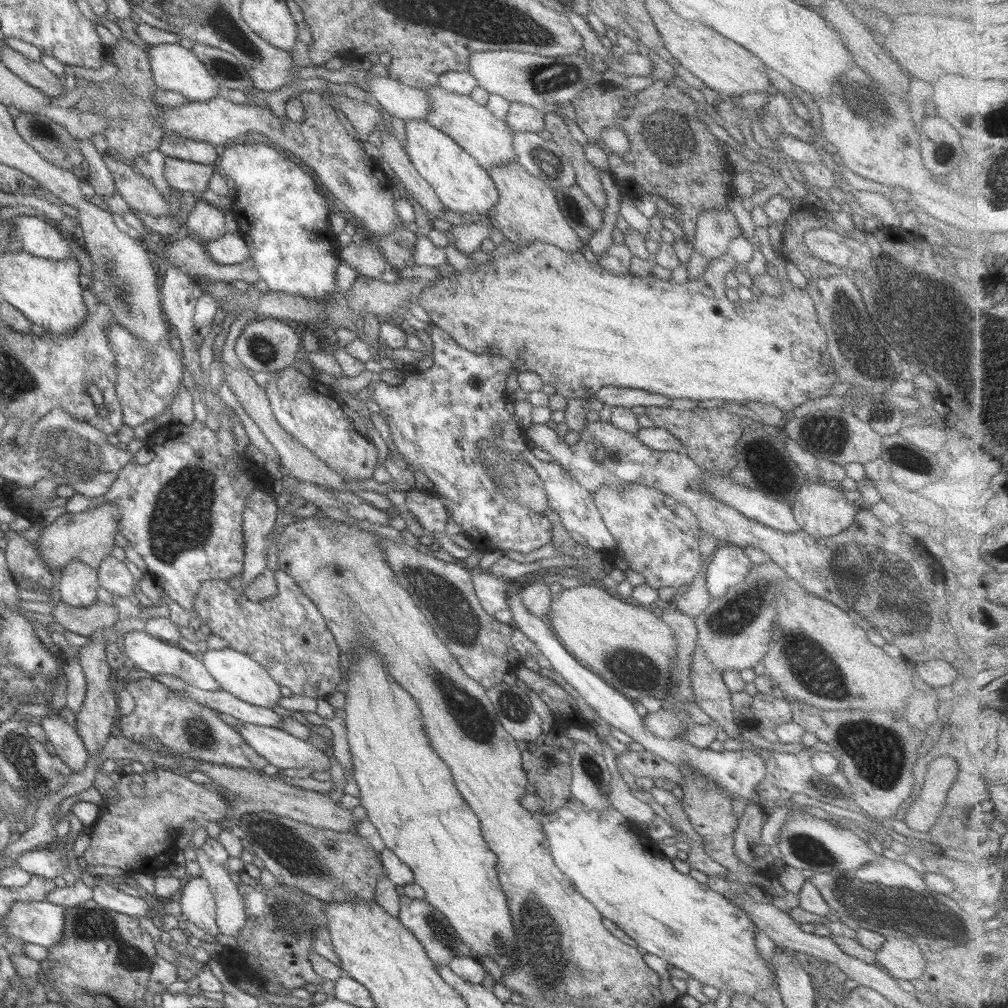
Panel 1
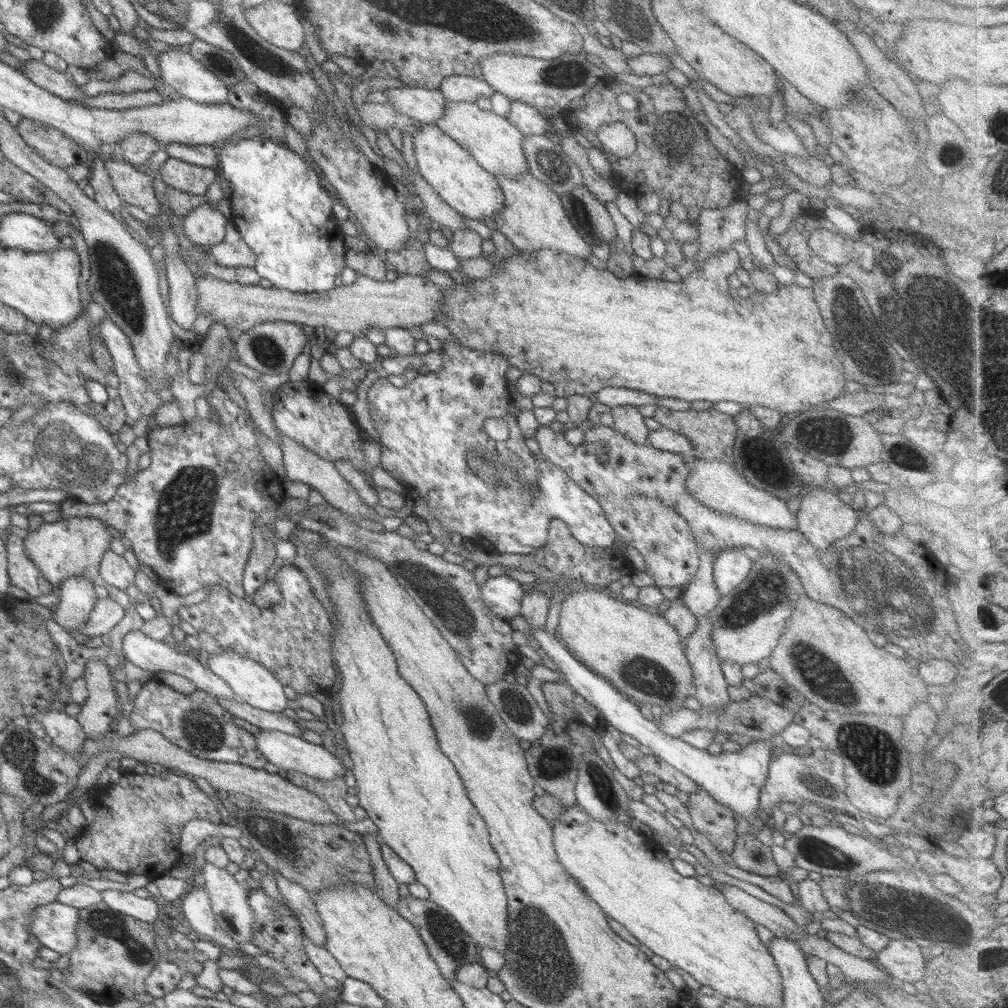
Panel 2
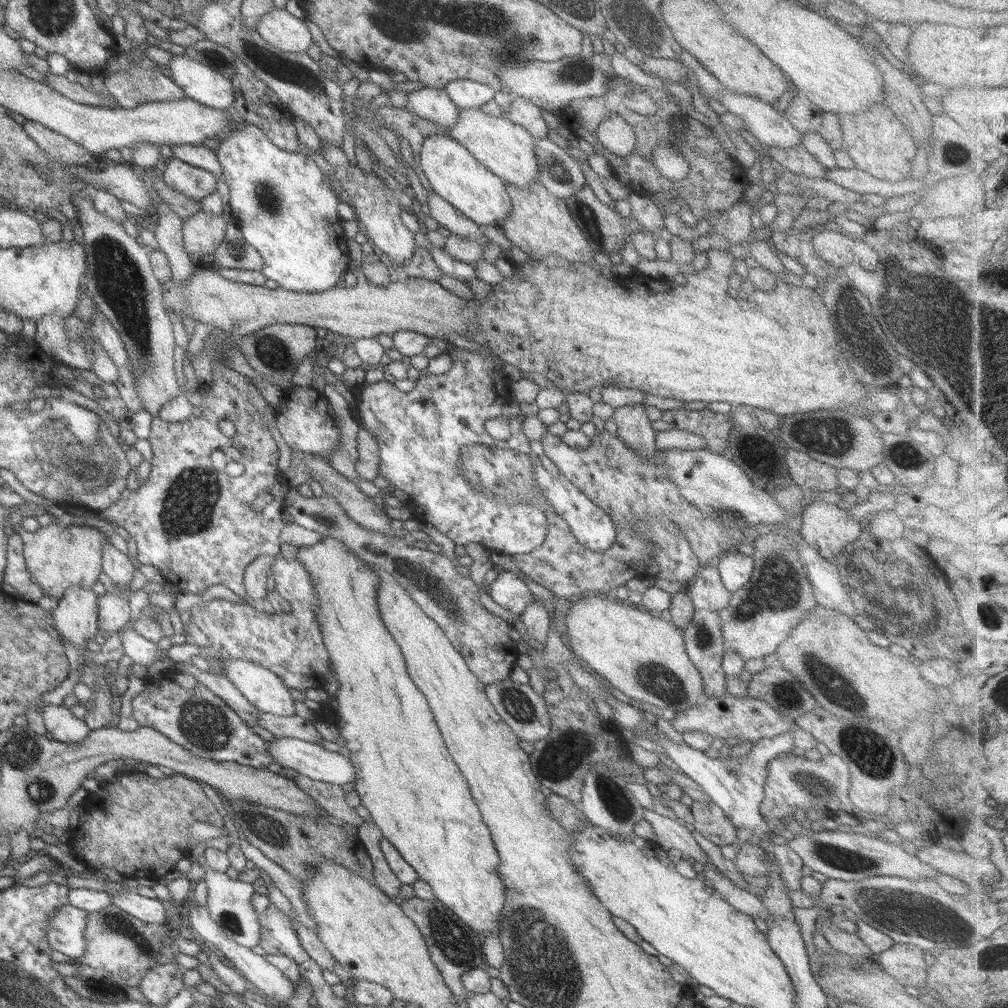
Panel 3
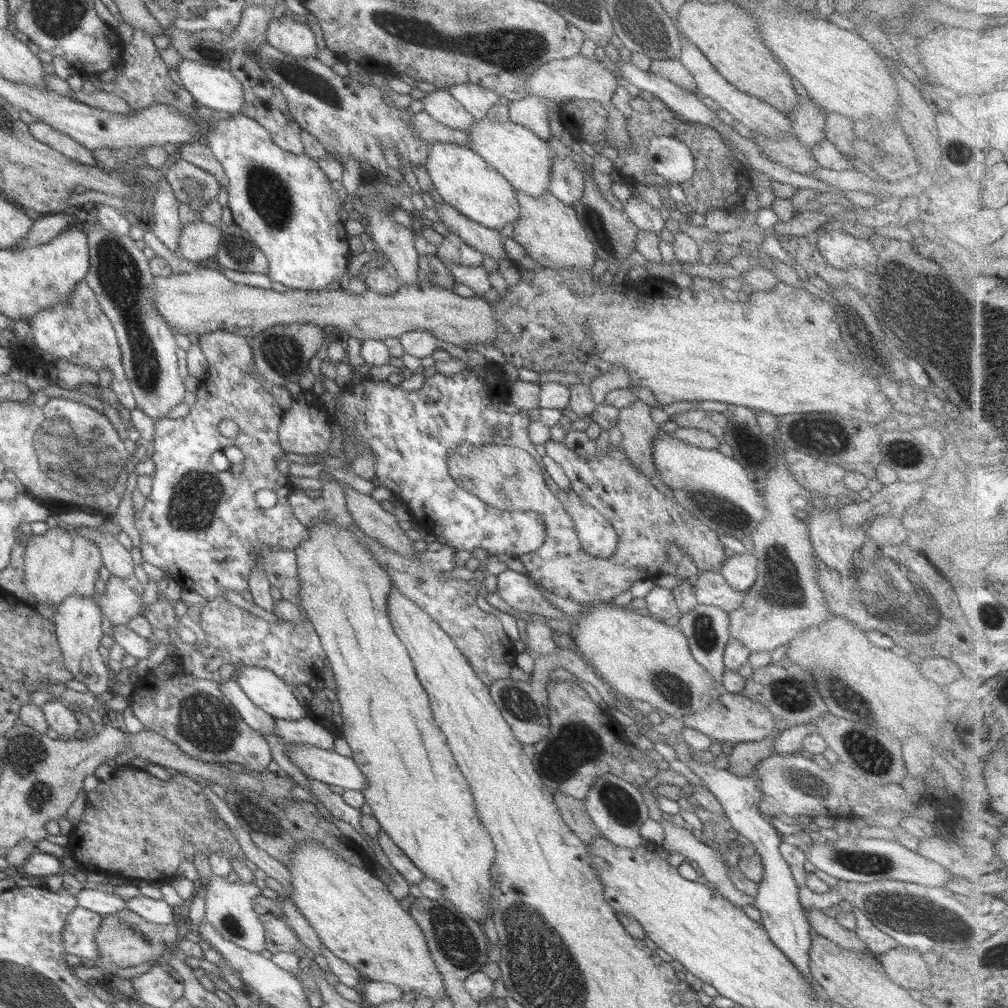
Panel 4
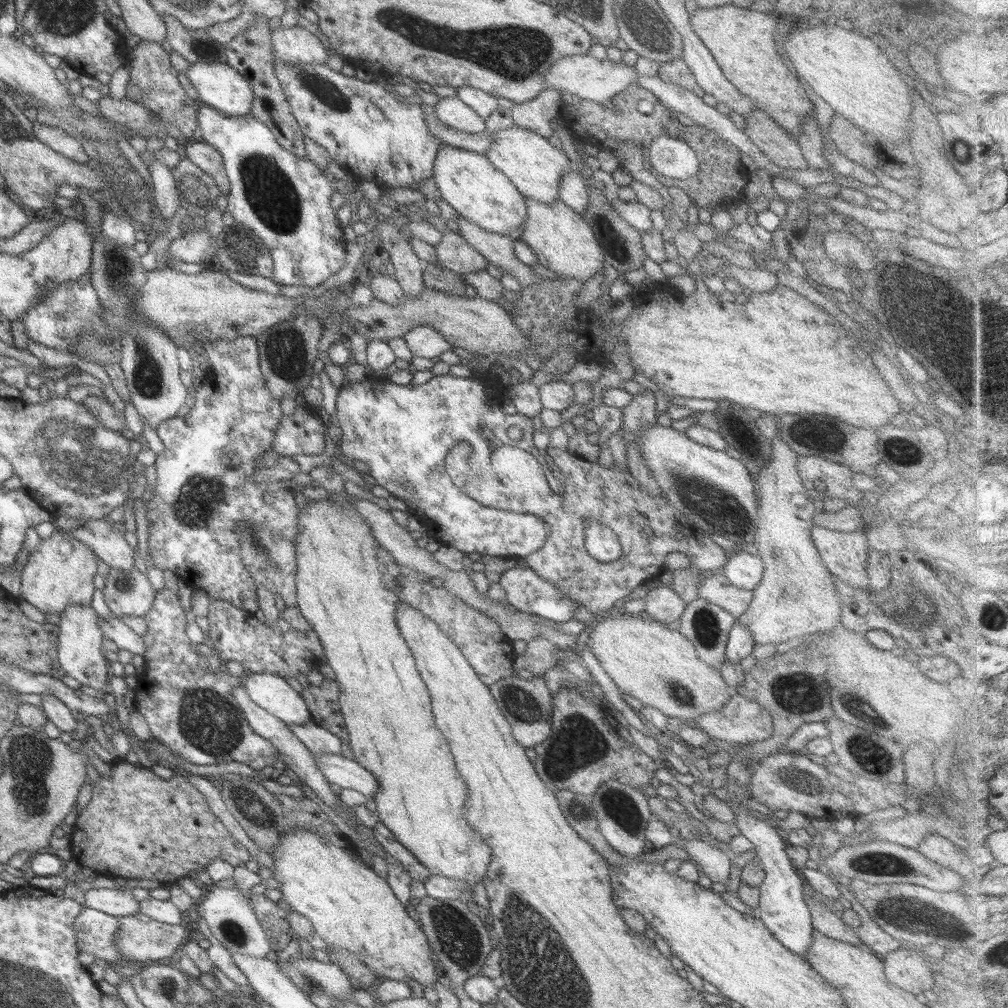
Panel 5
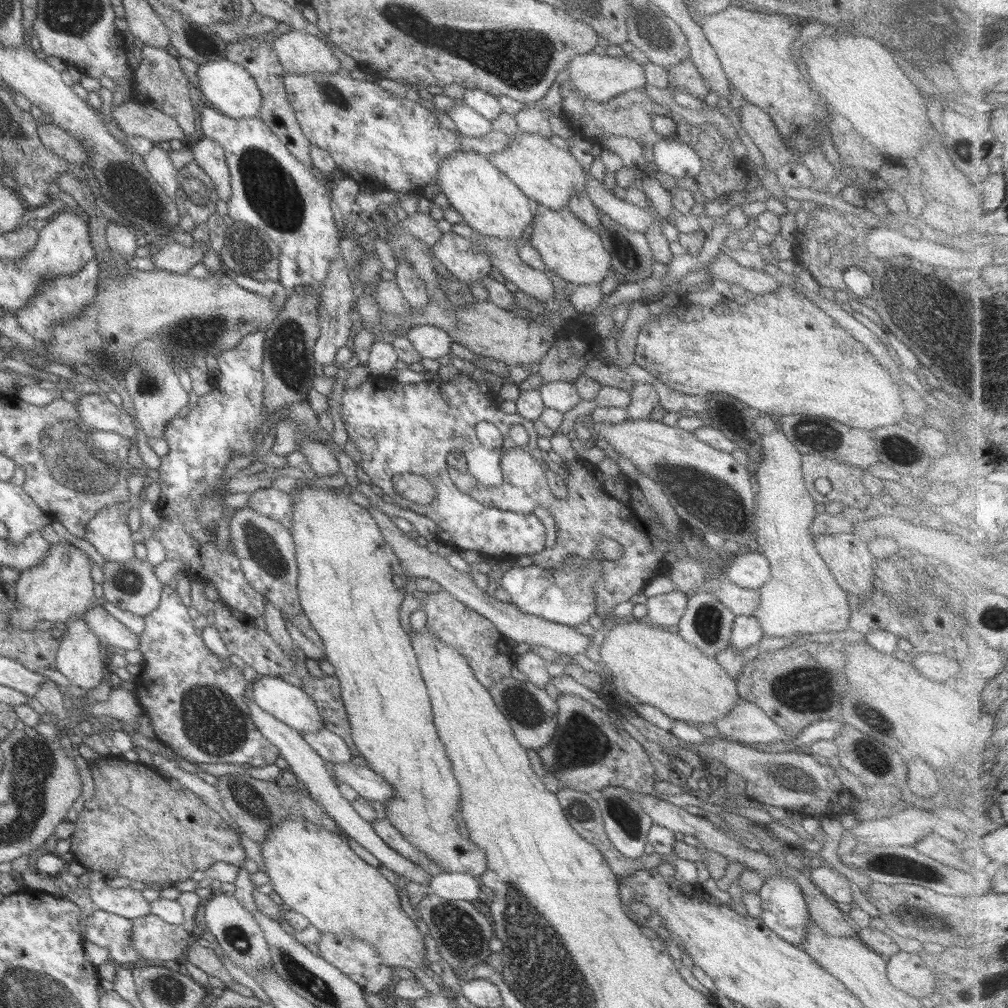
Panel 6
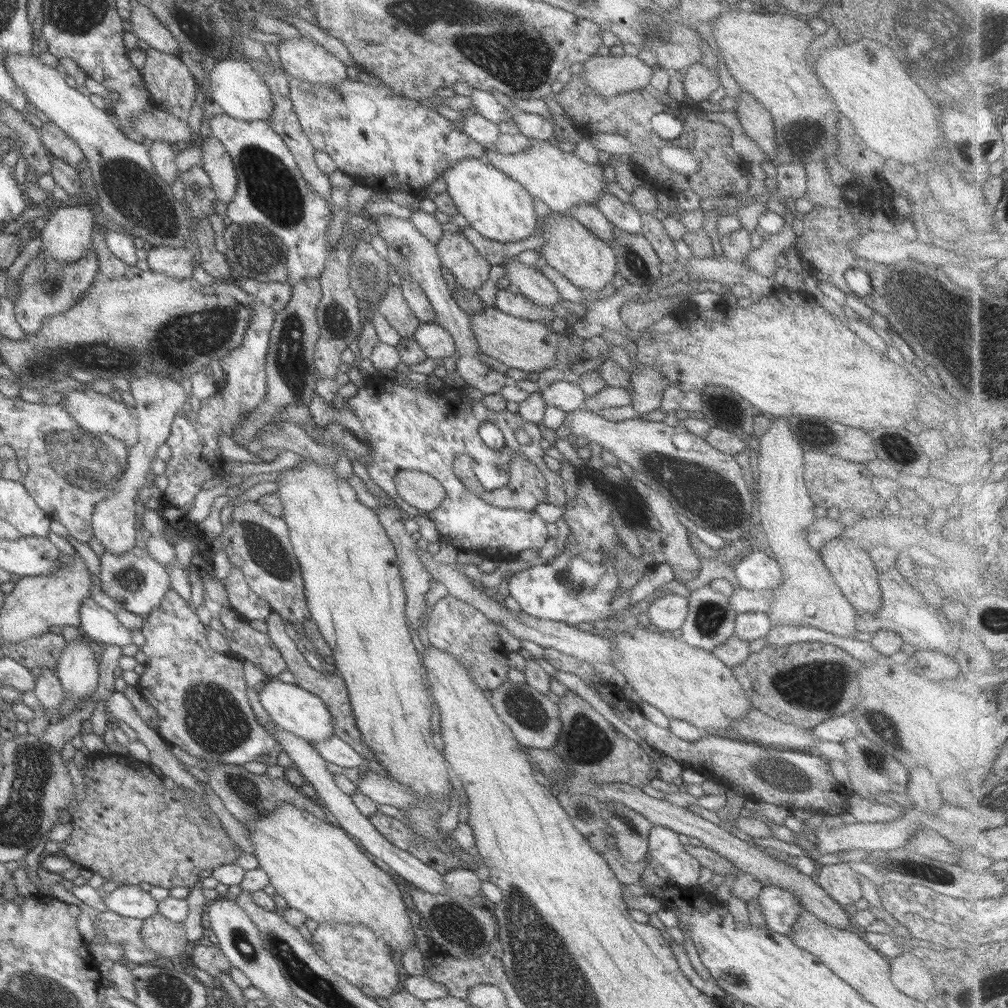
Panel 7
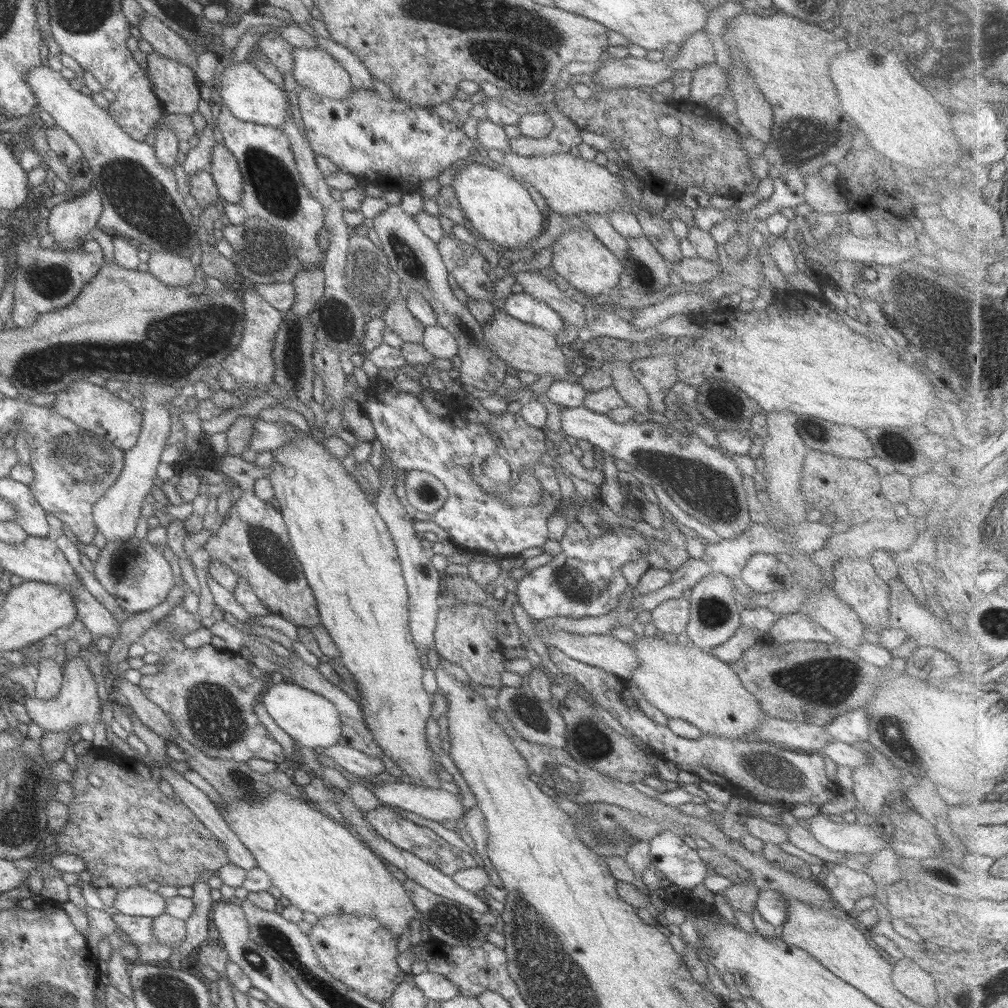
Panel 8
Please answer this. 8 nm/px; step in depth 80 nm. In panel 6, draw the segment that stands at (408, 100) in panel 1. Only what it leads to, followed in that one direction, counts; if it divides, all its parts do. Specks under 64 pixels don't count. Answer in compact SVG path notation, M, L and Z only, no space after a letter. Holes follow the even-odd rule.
M456 102L449 109L445 109L443 112L451 118L453 124L455 124L454 131L460 136L466 136L467 138L479 138L486 132L492 130L490 120L479 116L471 108Z

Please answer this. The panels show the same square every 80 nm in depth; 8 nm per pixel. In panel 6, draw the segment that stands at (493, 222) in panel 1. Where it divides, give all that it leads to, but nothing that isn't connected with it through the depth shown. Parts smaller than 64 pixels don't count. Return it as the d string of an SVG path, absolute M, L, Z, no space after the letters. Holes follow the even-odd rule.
M538 205L535 215L532 215L528 242L537 250L547 269L564 280L569 287L600 284L607 274L613 272L609 253L601 244L597 232L581 222L567 208L549 210Z

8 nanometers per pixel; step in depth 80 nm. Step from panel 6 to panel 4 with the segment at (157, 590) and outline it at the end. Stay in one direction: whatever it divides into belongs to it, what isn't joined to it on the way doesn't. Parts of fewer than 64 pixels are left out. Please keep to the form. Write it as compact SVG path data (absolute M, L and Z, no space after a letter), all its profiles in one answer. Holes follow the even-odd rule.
M131 575L121 579L109 576L105 590L98 595L99 610L107 617L111 626L123 625L129 618L142 612L142 593L144 585Z

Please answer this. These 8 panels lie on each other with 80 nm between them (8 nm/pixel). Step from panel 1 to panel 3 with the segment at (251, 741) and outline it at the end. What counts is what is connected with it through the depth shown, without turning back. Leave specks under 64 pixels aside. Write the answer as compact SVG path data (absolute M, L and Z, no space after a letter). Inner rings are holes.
M274 738L271 742L266 742L266 749L271 755L273 762L281 767L287 767L295 772L306 776L309 780L325 782L348 789L355 781L355 769L350 760L341 756L338 752L330 752L321 747L318 743L303 742L295 738Z

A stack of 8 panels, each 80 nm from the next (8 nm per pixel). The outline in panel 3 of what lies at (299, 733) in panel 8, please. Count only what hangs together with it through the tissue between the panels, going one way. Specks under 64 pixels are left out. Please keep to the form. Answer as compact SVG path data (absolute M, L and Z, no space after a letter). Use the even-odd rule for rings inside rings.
M220 660L213 671L227 677L229 682L258 712L273 716L294 714L293 699L287 687L265 667L245 660Z

